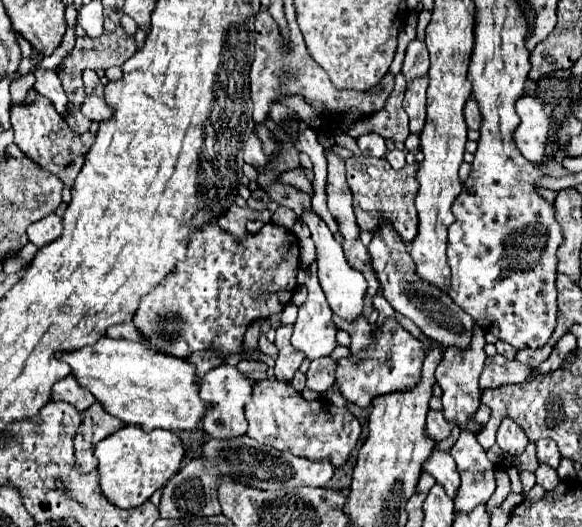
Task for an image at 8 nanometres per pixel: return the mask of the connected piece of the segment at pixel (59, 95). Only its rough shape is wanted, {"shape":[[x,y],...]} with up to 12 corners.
{"shape":[[36,69],[36,85],[66,115],[68,99],[54,69]]}

